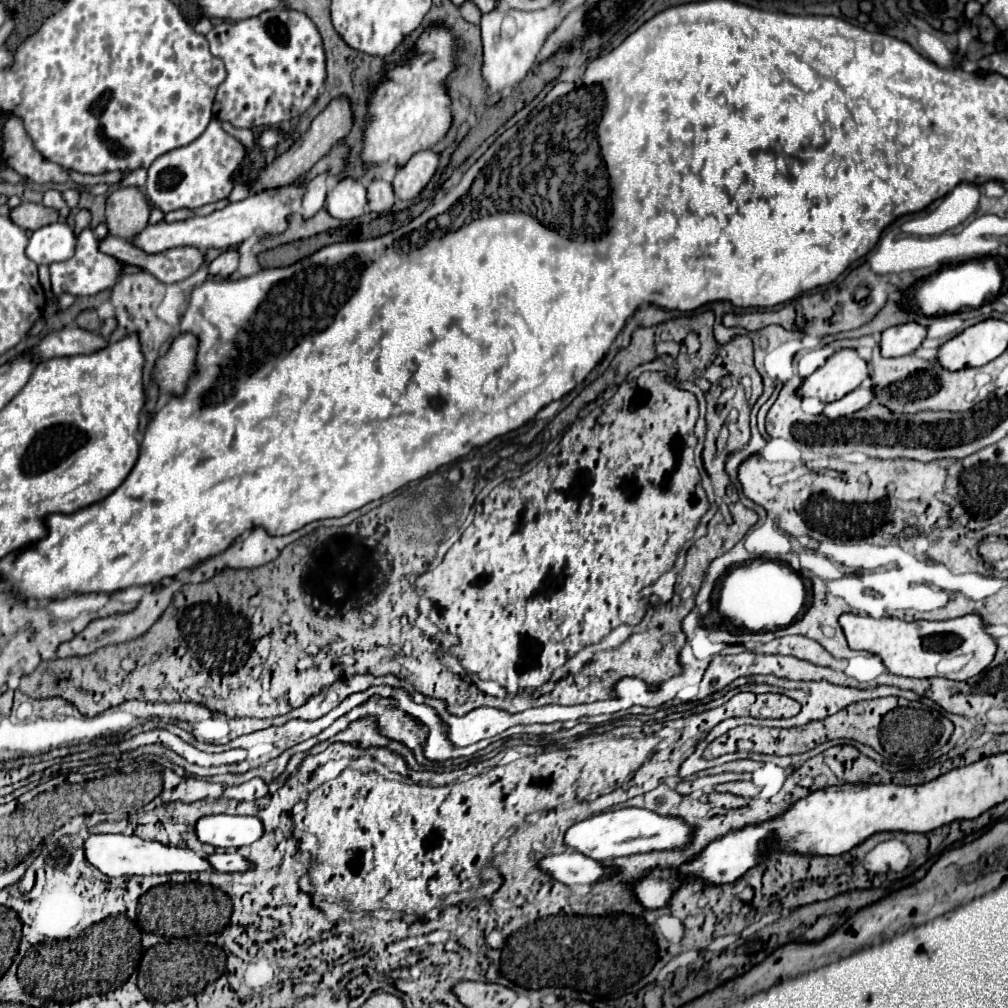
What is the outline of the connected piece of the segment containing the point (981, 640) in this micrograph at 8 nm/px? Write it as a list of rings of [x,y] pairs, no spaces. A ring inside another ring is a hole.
[[[842,614],[838,618],[846,642],[852,650],[866,650],[880,656],[886,670],[898,676],[912,678],[948,678],[948,680],[968,680],[980,674],[996,654],[996,642],[984,632],[984,622],[976,614],[968,614],[954,620],[942,622],[904,622],[898,618],[870,618],[860,614]]]

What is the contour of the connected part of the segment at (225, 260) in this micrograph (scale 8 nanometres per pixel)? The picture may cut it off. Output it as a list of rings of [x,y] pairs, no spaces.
[[[226,250],[216,260],[210,262],[208,278],[214,278],[214,276],[228,278],[236,268],[238,268],[238,252],[236,250]]]

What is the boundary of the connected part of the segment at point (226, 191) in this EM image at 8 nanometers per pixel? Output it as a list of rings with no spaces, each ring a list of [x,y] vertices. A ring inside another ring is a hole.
[[[214,118],[200,138],[182,148],[170,150],[152,162],[152,166],[148,168],[146,194],[150,202],[162,212],[178,208],[194,210],[210,202],[218,202],[230,196],[236,184],[234,172],[244,164],[244,158],[246,158],[246,148],[242,146],[242,142],[226,134],[218,124],[218,120]]]

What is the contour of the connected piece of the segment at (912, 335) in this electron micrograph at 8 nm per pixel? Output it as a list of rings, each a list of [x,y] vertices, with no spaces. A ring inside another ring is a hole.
[[[916,322],[892,326],[882,332],[880,354],[884,358],[898,358],[912,354],[922,344],[924,338],[926,338],[926,328]]]

